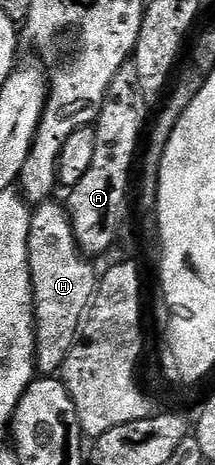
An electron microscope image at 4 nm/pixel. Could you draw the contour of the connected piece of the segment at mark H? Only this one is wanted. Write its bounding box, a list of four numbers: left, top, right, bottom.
[28,200,99,375]

